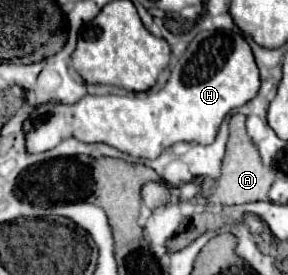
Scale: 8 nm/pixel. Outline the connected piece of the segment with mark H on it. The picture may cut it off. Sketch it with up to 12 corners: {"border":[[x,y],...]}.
{"border":[[238,29],[200,31],[152,95],[38,105],[26,151],[68,137],[156,159],[210,145],[254,99]]}

